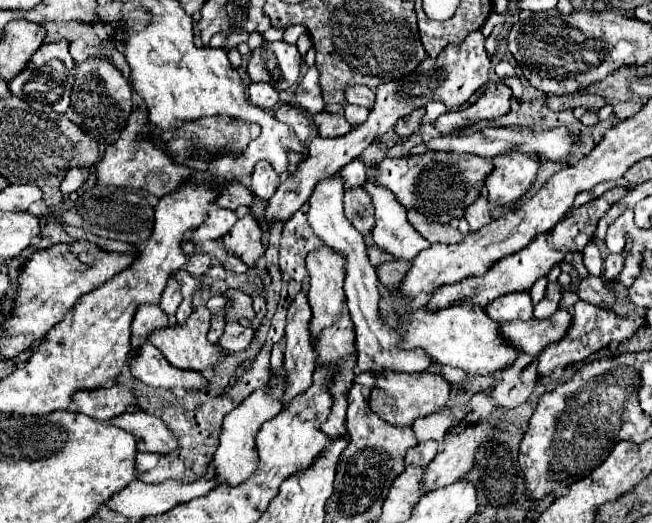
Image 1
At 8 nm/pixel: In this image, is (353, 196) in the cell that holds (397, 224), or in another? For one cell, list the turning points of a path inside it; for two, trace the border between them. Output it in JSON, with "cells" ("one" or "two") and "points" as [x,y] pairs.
{"cells":"two","points":[[362,186],[362,188],[365,190],[365,193],[369,195],[369,197],[371,197],[372,206],[374,207],[375,226],[372,228],[369,237]]}

